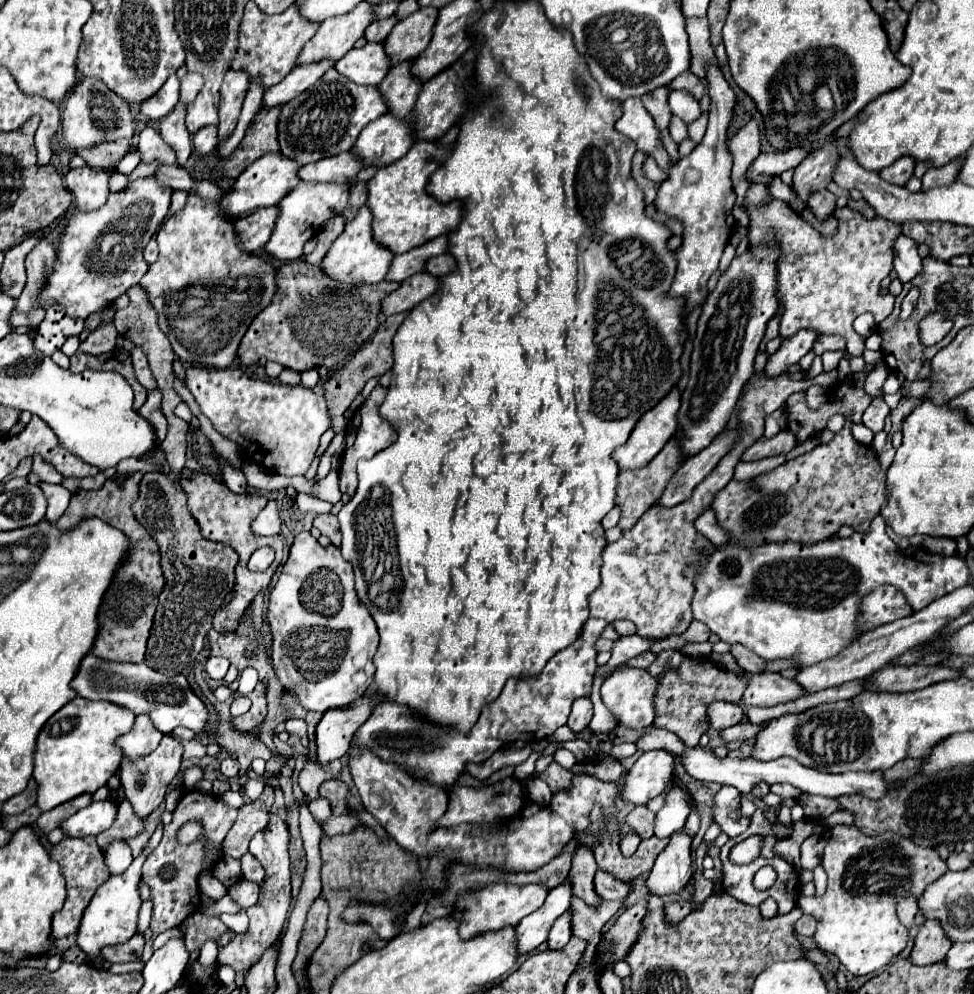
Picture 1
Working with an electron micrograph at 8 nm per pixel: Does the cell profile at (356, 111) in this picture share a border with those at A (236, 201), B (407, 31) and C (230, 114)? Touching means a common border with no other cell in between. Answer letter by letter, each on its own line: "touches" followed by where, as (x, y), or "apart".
A: touches (291, 157)
B: apart
C: apart

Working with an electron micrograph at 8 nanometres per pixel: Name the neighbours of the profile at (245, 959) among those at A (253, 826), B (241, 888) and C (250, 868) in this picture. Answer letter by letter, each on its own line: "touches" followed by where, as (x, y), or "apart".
A: touches (258, 831)
B: touches (256, 900)
C: touches (261, 864)

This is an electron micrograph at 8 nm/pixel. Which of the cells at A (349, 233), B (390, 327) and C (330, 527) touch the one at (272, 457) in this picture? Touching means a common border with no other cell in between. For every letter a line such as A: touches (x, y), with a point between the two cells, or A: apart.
A: apart
B: touches (327, 408)
C: apart

